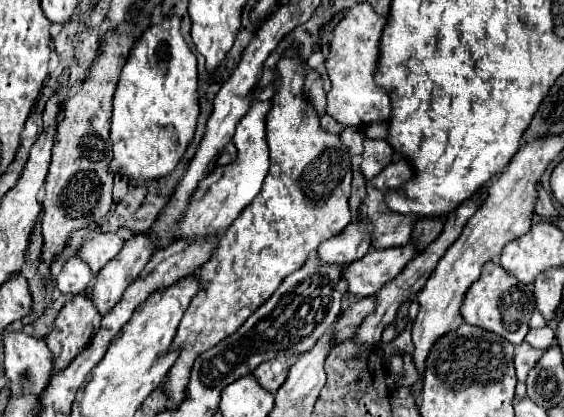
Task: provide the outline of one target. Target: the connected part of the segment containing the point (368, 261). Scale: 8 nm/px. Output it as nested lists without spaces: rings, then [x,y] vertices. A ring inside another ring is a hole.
[[[412,243],[382,251],[368,251],[362,259],[342,269],[342,277],[348,281],[348,295],[352,299],[374,295],[384,283],[392,281],[414,255],[416,251]]]

